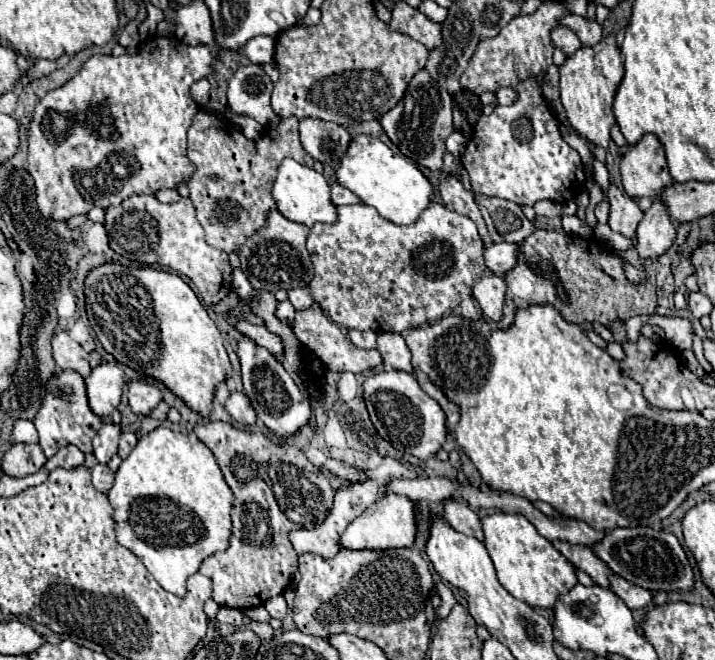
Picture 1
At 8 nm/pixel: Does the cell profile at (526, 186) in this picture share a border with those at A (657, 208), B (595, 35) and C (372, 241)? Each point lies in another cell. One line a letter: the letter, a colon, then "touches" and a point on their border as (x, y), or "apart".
A: apart
B: touches (528, 78)
C: touches (469, 218)

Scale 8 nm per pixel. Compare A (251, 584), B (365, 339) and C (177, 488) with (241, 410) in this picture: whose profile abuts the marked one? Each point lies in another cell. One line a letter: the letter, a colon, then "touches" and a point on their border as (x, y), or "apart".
A: touches (240, 426)
B: apart
C: apart

